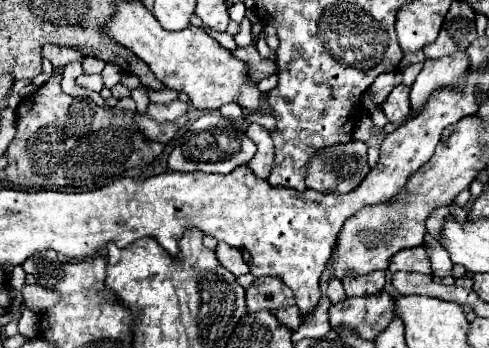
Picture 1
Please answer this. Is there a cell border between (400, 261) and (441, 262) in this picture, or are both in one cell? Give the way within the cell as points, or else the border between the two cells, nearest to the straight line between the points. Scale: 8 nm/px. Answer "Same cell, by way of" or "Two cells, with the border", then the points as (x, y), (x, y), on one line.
Two cells, with the border (423, 245), (426, 248), (428, 255), (430, 256), (433, 275)

